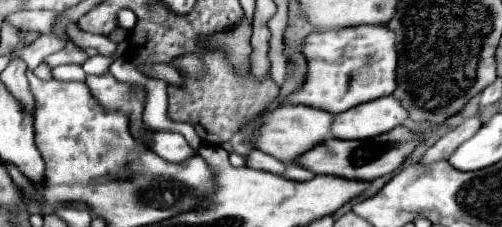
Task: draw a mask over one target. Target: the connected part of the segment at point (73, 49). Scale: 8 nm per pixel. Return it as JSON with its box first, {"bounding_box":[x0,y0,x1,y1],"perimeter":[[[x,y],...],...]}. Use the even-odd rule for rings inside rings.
{"bounding_box":[44,36,88,68],"perimeter":[[[66,36],[66,39],[64,49],[46,57],[44,63],[54,68],[63,63],[81,65],[87,60],[88,55],[86,55],[85,51],[75,45],[68,36]]]}

